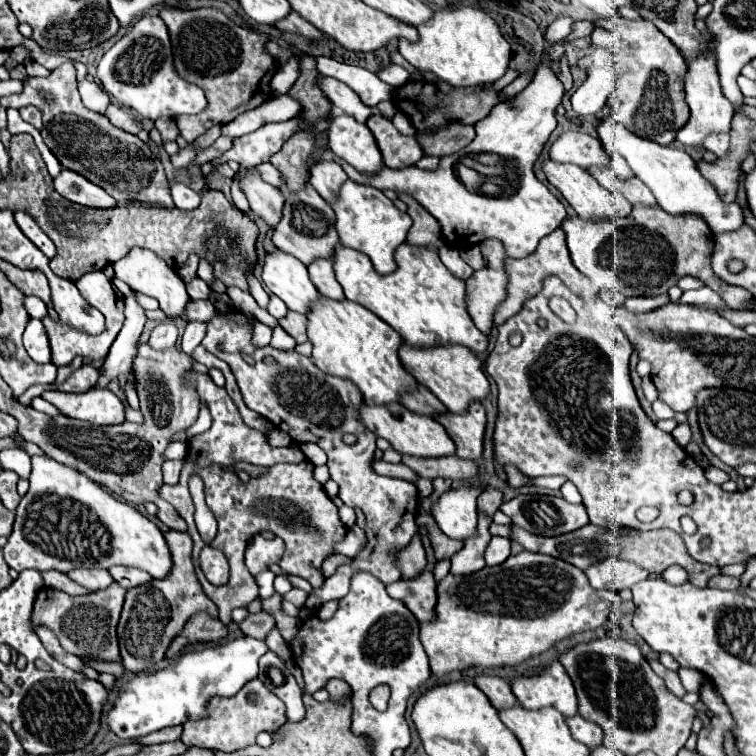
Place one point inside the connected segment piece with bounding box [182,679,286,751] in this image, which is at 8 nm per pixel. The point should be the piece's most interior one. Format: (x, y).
(232, 722)

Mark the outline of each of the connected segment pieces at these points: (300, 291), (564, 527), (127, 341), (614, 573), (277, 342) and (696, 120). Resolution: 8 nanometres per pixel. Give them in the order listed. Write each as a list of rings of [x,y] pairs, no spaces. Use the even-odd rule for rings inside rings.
[[[276,249],[274,253],[266,255],[262,281],[286,303],[290,311],[308,315],[312,303],[320,301],[320,293],[310,281],[306,265],[284,251]]]
[[[518,495],[518,497],[502,503],[500,511],[506,513],[514,525],[518,525],[530,533],[544,535],[544,537],[570,533],[570,531],[576,531],[590,523],[586,507],[582,503],[574,505],[574,503],[566,501],[564,497],[550,497],[550,495]]]
[[[128,295],[126,297],[126,321],[124,321],[118,337],[114,339],[114,343],[108,351],[108,357],[104,359],[102,367],[98,369],[98,381],[92,389],[108,389],[110,381],[114,381],[122,375],[128,375],[132,371],[144,321],[146,321],[144,309],[136,303],[134,295]]]
[[[604,559],[600,563],[594,563],[594,567],[588,567],[584,573],[588,575],[590,585],[594,589],[610,589],[610,591],[630,589],[632,585],[648,577],[644,569],[622,559]]]
[[[272,327],[272,341],[270,341],[272,347],[276,349],[294,349],[296,347],[296,341],[282,329],[282,327]]]
[[[712,51],[708,55],[700,55],[700,59],[694,59],[688,63],[688,73],[686,73],[686,103],[690,105],[690,121],[678,131],[676,139],[682,145],[702,145],[702,141],[712,135],[712,133],[730,133],[730,121],[734,115],[734,107],[724,99],[720,91],[720,79],[716,75],[716,57]]]

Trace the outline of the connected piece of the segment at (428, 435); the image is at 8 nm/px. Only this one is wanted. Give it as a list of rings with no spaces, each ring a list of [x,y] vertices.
[[[364,405],[362,407],[362,421],[364,425],[378,437],[384,437],[386,441],[390,441],[390,445],[402,453],[402,455],[410,455],[410,457],[450,457],[456,455],[456,445],[454,441],[448,437],[446,429],[436,421],[436,419],[428,419],[424,415],[412,415],[406,407],[402,405]]]

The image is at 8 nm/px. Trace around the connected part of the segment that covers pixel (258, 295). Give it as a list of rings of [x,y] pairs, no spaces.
[[[248,275],[248,283],[250,283],[250,295],[256,299],[256,303],[268,303],[268,293],[254,275]]]

